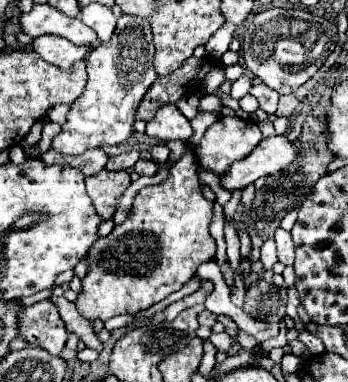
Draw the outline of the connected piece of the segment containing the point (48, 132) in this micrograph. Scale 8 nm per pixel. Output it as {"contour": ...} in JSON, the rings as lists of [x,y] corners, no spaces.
{"contour":[[[44,122],[44,128],[42,128],[42,140],[40,140],[40,144],[38,144],[38,148],[36,150],[40,150],[40,152],[46,152],[48,148],[50,148],[50,142],[52,142],[52,138],[56,136],[60,132],[60,126],[58,124],[54,124],[54,122]]]}

